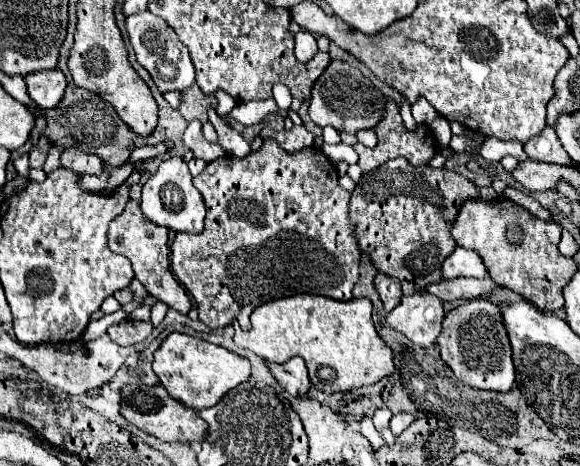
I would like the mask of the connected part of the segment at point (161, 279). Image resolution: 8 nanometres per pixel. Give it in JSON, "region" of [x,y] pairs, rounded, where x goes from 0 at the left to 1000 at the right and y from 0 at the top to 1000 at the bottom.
{"region":[[[222,431],[219,444],[216,444],[216,453],[188,479],[184,526],[188,526],[188,534],[195,543],[209,543],[209,547],[216,547],[226,560],[229,582],[233,582],[233,594],[257,624],[257,633],[264,633],[274,646],[288,650],[295,663],[322,676],[326,663],[329,663],[329,646],[322,637],[319,616],[295,586],[288,500],[291,496],[284,487],[274,487],[267,479],[257,479],[257,470],[250,470],[250,461],[243,457],[236,431]]]}

